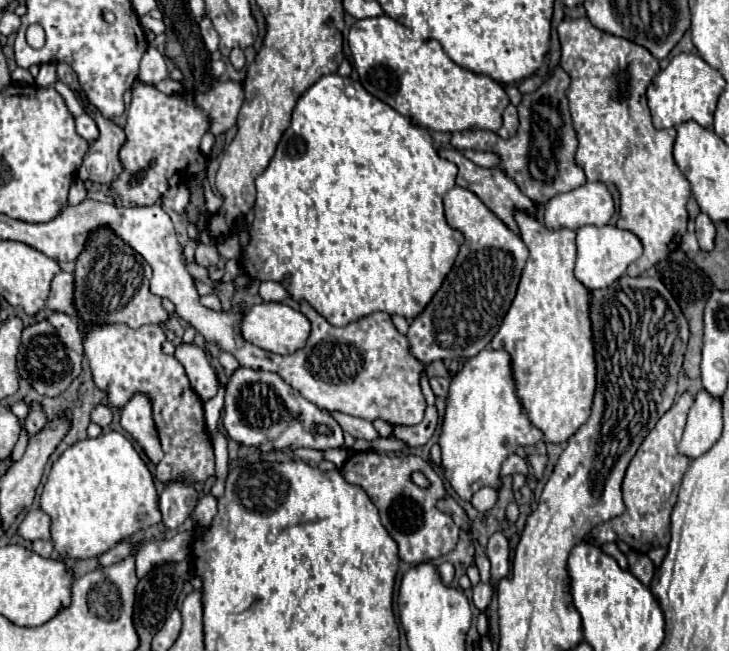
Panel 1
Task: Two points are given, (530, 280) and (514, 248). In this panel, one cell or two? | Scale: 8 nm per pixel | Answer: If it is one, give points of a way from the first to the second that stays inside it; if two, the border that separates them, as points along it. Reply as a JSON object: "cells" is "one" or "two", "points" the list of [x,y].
{"cells":"two","points":[[500,326],[512,305],[512,300],[515,298],[520,276],[529,256],[528,247],[524,244],[524,240],[520,238],[519,233]]}

